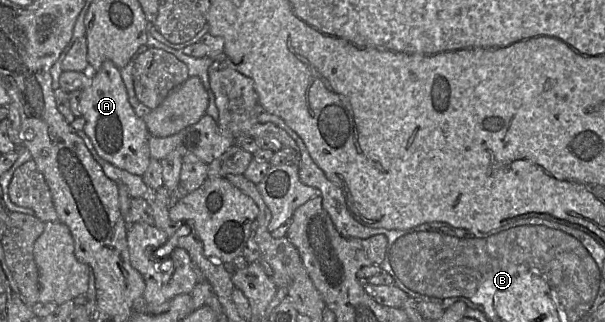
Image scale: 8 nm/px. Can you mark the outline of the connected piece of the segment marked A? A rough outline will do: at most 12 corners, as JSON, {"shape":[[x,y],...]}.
{"shape":[[110,60],[82,90],[98,155],[143,176],[150,133]]}

